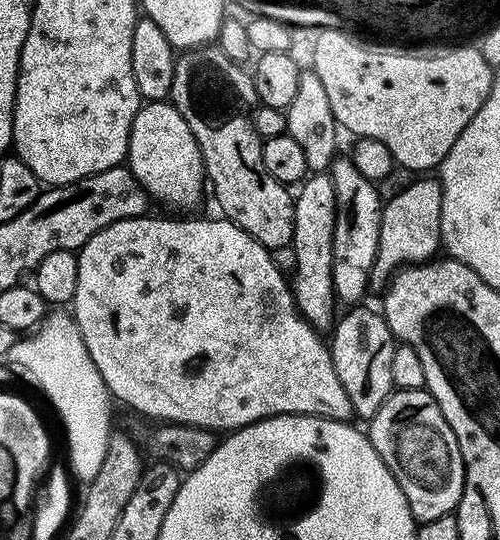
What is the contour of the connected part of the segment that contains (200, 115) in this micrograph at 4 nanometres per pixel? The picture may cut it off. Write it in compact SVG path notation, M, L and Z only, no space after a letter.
M207 44L205 46L197 47L193 50L181 51L174 60L174 75L172 76L172 88L170 89L169 101L180 112L180 116L184 116L184 120L188 124L188 128L192 128L192 136L196 136L196 144L202 153L202 168L205 177L208 179L208 186L214 189L214 198L218 201L218 206L223 215L229 218L230 221L235 222L238 227L244 232L248 232L248 236L252 236L261 246L266 249L273 250L276 248L289 246L293 240L293 224L294 224L294 198L291 191L288 192L281 186L279 179L268 172L268 168L264 164L264 156L262 155L264 149L264 140L256 132L254 127L254 119L251 117L252 105L250 106L250 98L255 97L254 79L248 73L247 67L241 62L233 62L228 60L228 56L224 56L217 44Z

